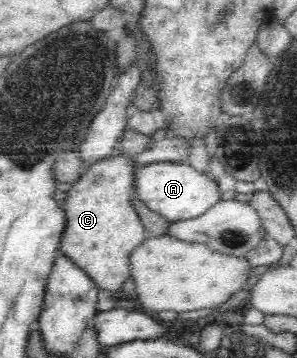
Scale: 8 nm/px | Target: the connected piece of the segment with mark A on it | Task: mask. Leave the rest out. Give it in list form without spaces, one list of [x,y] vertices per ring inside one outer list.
[[[159,161],[137,166],[134,169],[134,195],[151,211],[171,222],[188,220],[205,213],[219,201],[219,188],[215,182],[199,174],[194,168],[176,161]]]

